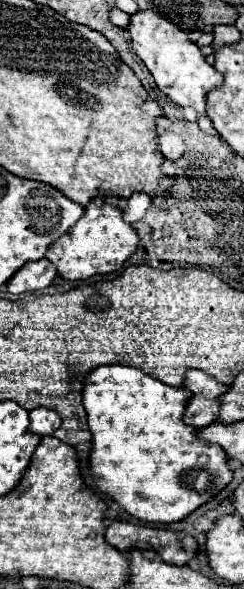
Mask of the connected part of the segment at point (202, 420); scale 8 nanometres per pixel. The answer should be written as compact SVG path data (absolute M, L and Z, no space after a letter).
M187 369L183 389L191 391L191 399L187 401L183 421L195 429L207 427L213 421L217 421L219 403L217 397L227 391L227 385L215 381L203 371Z

